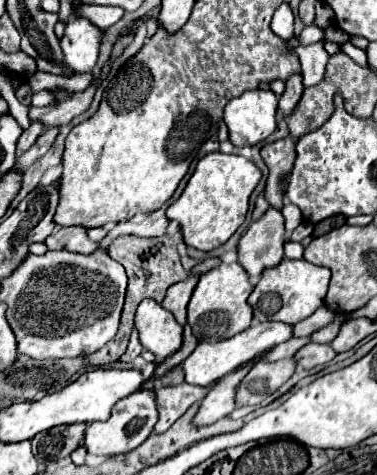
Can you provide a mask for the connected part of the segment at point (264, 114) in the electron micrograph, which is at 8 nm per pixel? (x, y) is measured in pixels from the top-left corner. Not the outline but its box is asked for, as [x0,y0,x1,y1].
[223,90,277,146]

